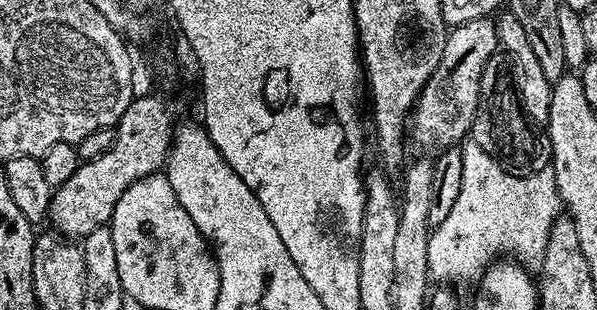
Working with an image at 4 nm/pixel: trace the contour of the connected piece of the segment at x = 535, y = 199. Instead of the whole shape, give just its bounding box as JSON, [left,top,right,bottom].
[427,139,561,281]

